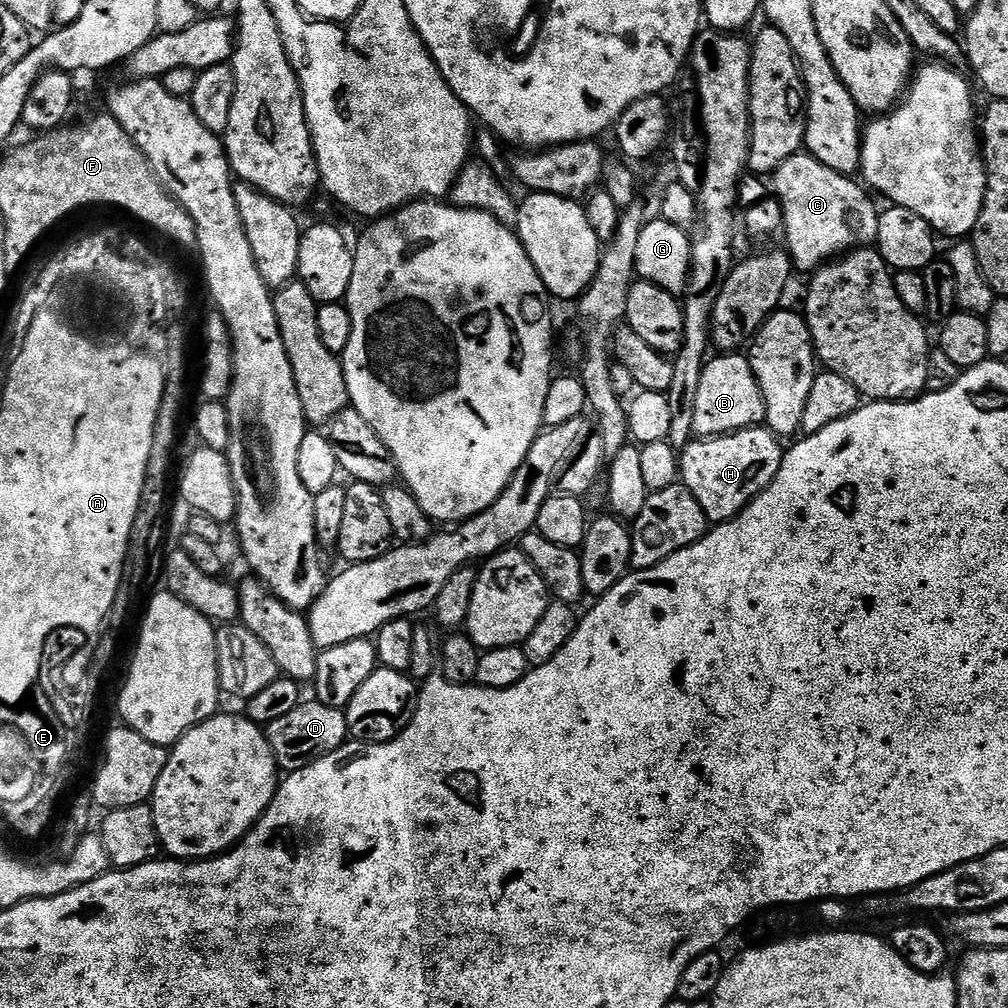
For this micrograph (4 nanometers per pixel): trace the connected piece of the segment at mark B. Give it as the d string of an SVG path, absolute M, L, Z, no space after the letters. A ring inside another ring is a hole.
M716 354L705 363L702 370L702 383L698 386L698 398L694 401L694 433L697 437L724 436L727 432L740 432L743 428L755 428L764 424L766 402L762 390L754 378L747 355Z

